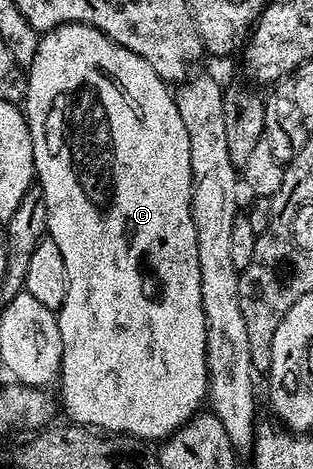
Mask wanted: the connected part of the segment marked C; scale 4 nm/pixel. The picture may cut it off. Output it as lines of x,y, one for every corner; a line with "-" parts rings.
61,24
56,26
50,32
41,33
38,41
38,49
35,56
28,65
28,79
26,82
26,94
24,97
24,115
26,124
30,127
32,134
32,154
34,155
34,174
37,187
42,189
44,206
46,207
46,231
48,238
56,242
60,249
60,258
64,258
64,270
68,278
68,290
64,302
56,309
59,322
60,335
63,338
63,358
62,369
60,373
60,383
62,382
62,408
71,416
75,425
97,430
102,434
121,434
129,436
139,442
145,440
155,440
161,442
170,436
174,431
186,423
203,407
204,401
208,396
208,381
206,379
206,319
204,318
204,306
200,298
200,258
196,254
196,226
190,213
190,189
194,183
192,178
192,162
190,161
190,147
188,146
188,130
184,130
184,118
180,118
178,113
178,101
173,91
169,92
167,81
161,80
132,50
122,48
114,40
109,40
99,28
93,28
91,24

